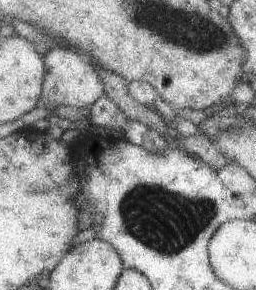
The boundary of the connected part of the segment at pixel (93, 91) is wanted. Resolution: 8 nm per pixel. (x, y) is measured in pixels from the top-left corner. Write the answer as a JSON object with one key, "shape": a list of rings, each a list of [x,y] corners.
{"shape":[[[58,45],[45,55],[44,60],[46,61],[46,76],[41,98],[42,105],[53,107],[73,105],[88,110],[105,95],[106,85],[101,69],[97,69],[93,63],[75,50]]]}

